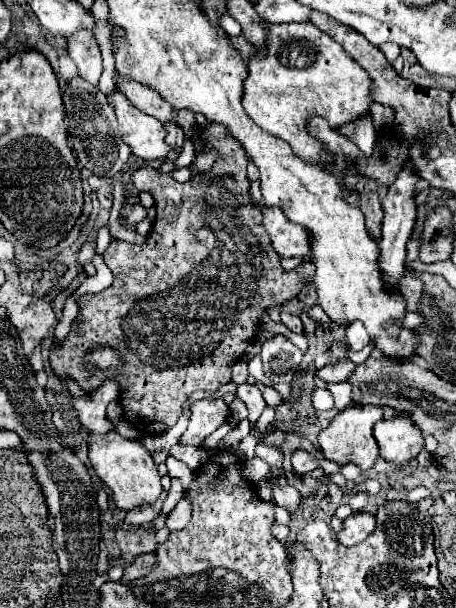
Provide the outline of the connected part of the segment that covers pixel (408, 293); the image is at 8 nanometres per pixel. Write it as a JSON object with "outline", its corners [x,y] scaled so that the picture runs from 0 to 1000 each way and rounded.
{"outline":[[[906,444],[888,447],[888,457],[875,467],[875,480],[884,484],[884,490],[893,497],[893,513],[910,513],[919,507],[923,487],[928,487],[928,470]]]}

